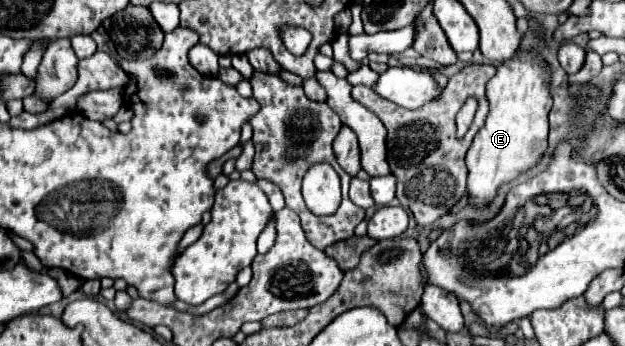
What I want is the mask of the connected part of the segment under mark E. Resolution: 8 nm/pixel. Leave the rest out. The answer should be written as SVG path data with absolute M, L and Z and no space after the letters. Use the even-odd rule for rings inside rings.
M520 50L498 68L496 76L486 86L490 110L466 154L466 194L470 206L486 208L502 184L534 168L548 150L548 112L552 108L552 98L546 88L548 70L532 58L532 54Z

